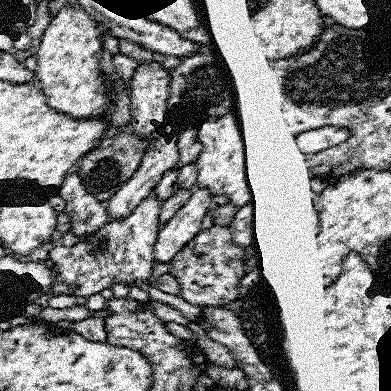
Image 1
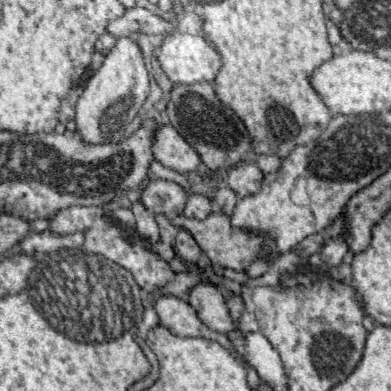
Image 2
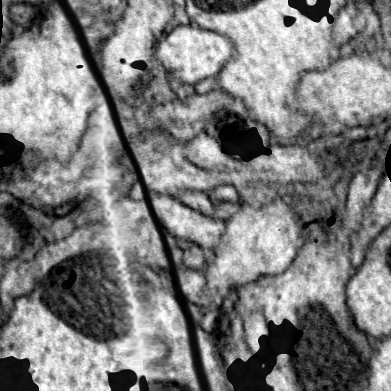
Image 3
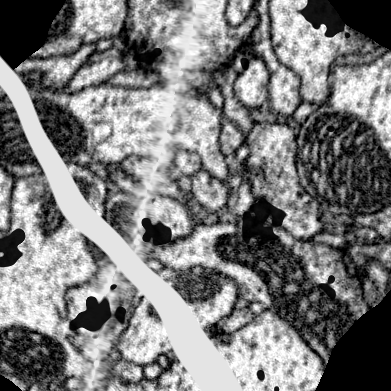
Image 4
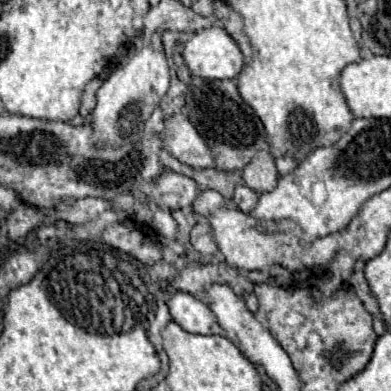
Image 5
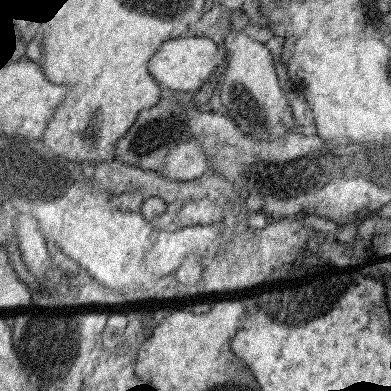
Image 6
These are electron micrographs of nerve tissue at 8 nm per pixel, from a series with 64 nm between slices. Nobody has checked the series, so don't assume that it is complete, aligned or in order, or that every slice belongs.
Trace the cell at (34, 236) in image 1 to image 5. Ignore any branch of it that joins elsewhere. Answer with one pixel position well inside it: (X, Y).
(212, 54)

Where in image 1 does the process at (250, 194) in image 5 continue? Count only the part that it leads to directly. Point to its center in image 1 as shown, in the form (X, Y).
(166, 187)

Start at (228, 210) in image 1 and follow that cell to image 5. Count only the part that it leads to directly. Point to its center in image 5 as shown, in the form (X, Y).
(201, 237)

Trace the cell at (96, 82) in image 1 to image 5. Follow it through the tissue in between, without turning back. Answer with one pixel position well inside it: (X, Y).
(381, 87)

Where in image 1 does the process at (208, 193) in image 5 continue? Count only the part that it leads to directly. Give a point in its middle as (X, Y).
(188, 175)

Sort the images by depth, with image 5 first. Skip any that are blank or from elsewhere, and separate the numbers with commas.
5, 2, 4, 6, 3, 1

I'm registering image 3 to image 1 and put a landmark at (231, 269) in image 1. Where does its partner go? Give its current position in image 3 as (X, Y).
(156, 253)

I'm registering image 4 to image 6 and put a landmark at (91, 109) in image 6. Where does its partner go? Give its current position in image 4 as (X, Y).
(40, 228)

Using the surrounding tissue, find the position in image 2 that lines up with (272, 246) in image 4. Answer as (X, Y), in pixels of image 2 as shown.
(88, 188)

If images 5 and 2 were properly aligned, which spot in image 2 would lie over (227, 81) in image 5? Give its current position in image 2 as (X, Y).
(206, 83)

